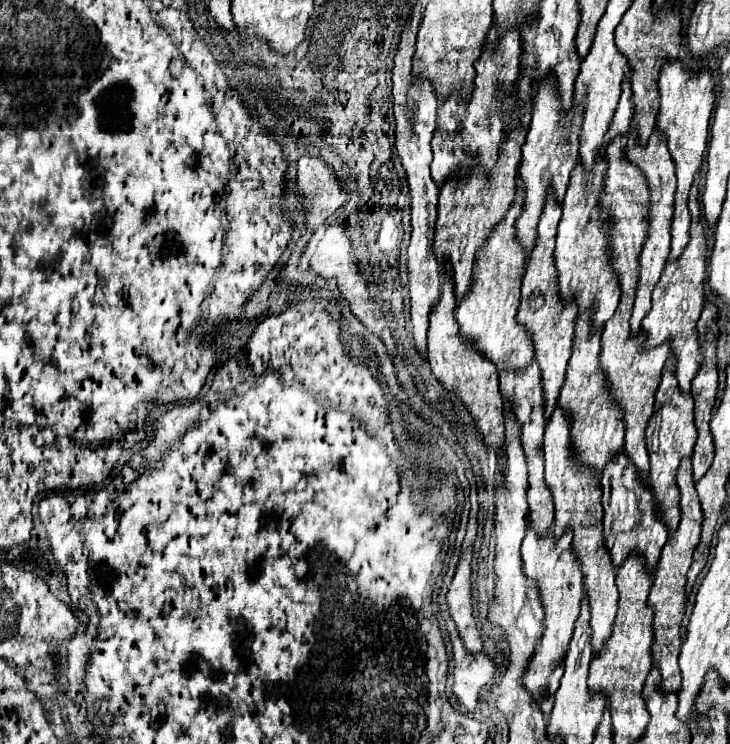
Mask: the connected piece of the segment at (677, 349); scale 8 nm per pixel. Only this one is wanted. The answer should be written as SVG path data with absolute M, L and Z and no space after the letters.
M699 176L693 182L689 194L689 212L691 212L691 230L689 230L689 244L677 258L677 262L669 262L665 266L659 284L653 290L653 306L649 314L643 318L641 326L649 332L645 340L645 348L659 346L661 342L669 340L673 354L679 358L677 364L677 380L683 392L691 390L691 380L695 378L701 366L701 348L699 348L699 334L697 334L697 320L703 310L703 282L705 282L705 260L707 260L707 234L701 220L701 204L699 204Z

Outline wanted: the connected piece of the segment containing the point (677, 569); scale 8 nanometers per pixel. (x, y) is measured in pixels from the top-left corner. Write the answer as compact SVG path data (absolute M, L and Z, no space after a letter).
M683 458L679 472L677 472L677 484L681 492L681 522L679 528L669 536L667 544L663 546L659 564L657 564L657 576L655 584L649 594L649 606L655 608L655 642L653 642L653 662L657 664L661 676L663 676L663 690L665 692L677 692L681 688L681 670L677 666L677 654L681 650L681 618L685 616L685 604L687 604L687 572L691 566L693 552L699 544L701 536L701 506L693 482L693 464L691 458Z

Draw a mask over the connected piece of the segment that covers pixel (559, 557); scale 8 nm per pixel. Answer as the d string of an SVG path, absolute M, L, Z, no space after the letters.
M527 528L527 534L521 544L521 558L523 568L529 578L535 578L539 584L543 608L545 608L545 634L525 670L523 684L533 694L535 702L541 706L545 718L549 718L553 708L553 694L559 688L559 680L563 674L563 658L569 646L569 640L573 636L573 624L579 616L579 602L583 598L583 574L581 564L577 562L577 556L573 554L573 532L565 530L561 538L537 536L533 528Z

